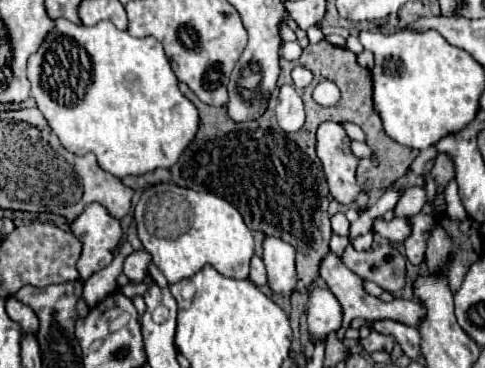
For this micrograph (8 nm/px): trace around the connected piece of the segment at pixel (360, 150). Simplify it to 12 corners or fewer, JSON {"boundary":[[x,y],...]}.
{"boundary":[[352,141],[352,153],[356,157],[370,157],[376,165],[376,159],[366,143]]}

